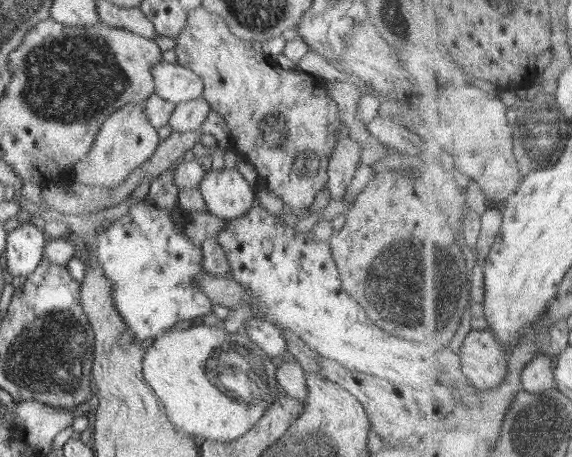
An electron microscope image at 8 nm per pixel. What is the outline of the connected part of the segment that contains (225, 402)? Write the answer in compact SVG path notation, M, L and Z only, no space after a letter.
M202 324L183 330L163 331L146 349L142 359L143 376L159 396L169 422L178 430L204 440L238 440L262 419L273 403L264 394L264 377L246 367L249 356L234 345L236 338L236 333L228 332L223 327Z

